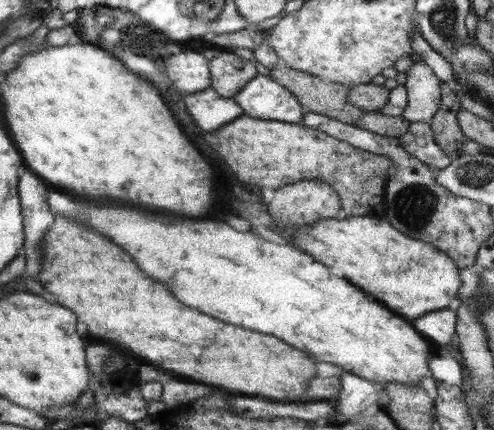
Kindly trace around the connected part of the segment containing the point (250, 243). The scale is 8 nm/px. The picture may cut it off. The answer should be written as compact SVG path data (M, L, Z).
M54 190L46 192L46 201L54 216L62 214L70 221L98 230L100 234L108 232L108 238L114 238L118 246L130 250L130 254L138 258L138 266L142 266L142 270L146 270L150 278L166 282L166 286L170 286L170 290L174 290L174 294L178 294L178 298L182 298L186 306L206 310L206 314L214 314L214 318L222 322L274 335L290 346L305 351L316 361L336 364L342 370L370 382L398 382L404 386L421 386L424 376L432 376L428 369L430 344L412 328L413 324L398 318L394 311L390 312L389 307L366 294L361 287L350 283L349 279L344 280L344 277L332 275L325 263L301 252L290 242L286 245L273 243L251 230L238 232L226 222L180 220L126 206L100 206Z

